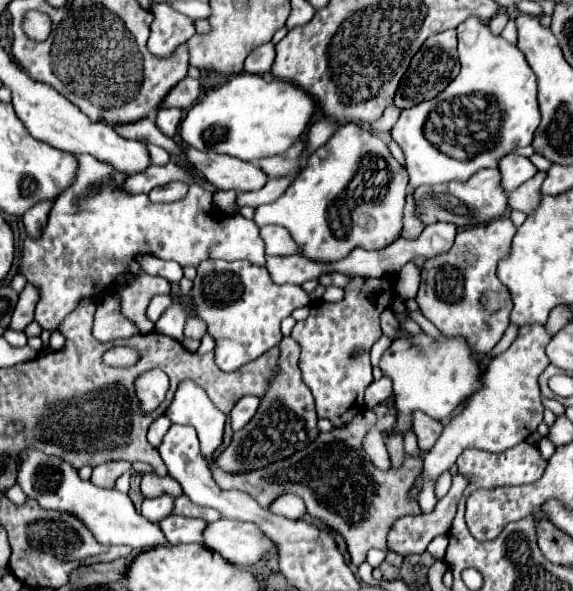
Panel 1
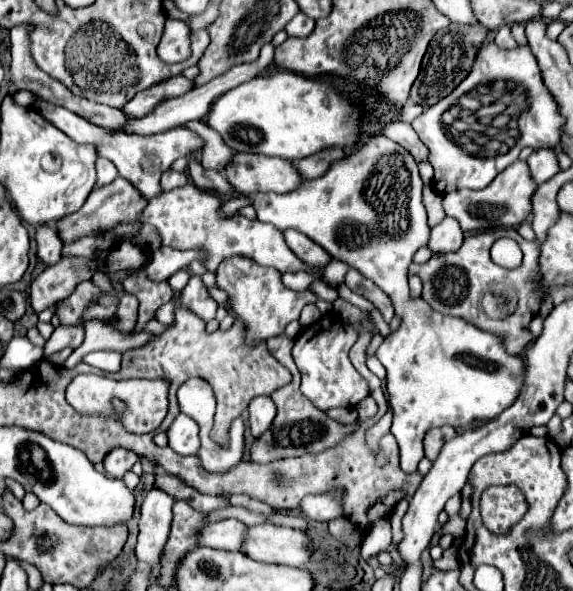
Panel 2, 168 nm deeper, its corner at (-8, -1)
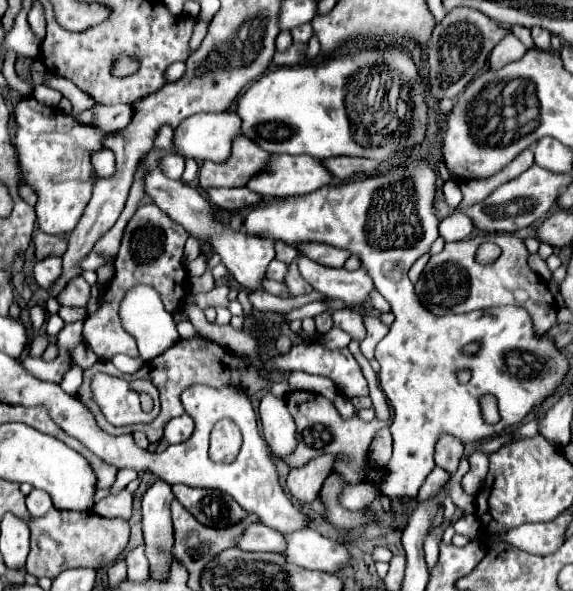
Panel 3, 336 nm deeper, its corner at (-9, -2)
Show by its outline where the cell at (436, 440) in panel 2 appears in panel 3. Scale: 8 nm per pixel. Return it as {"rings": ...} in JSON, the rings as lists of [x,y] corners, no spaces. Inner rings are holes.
{"rings":[[[451,436],[439,438],[435,448],[435,464],[439,468],[447,470],[449,474],[457,472],[461,456],[463,456],[463,444],[457,438],[451,438]]]}

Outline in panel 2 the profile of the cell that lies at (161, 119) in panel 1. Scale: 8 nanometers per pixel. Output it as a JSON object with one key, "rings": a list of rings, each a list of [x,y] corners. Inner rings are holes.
{"rings":[[[188,121],[188,123],[184,123],[184,127],[194,131],[204,141],[204,145],[202,145],[202,157],[204,157],[204,161],[202,161],[202,165],[206,169],[222,171],[222,167],[226,165],[226,161],[232,155],[230,147],[224,145],[222,137],[218,137],[218,133],[214,133],[204,121]]]}

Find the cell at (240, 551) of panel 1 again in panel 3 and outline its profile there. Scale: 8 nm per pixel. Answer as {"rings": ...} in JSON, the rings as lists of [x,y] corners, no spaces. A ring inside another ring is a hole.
{"rings":[[[313,528],[287,534],[285,538],[287,538],[287,550],[283,554],[287,554],[287,560],[307,570],[321,570],[335,574],[343,570],[343,566],[347,566],[351,560],[351,554],[343,542],[321,536]]]}

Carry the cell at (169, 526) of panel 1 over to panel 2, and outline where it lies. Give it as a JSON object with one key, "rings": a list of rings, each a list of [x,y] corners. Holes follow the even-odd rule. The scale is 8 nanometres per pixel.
{"rings":[[[224,519],[224,521],[216,521],[216,523],[206,523],[198,531],[196,539],[198,539],[198,545],[202,545],[202,547],[240,551],[244,533],[246,533],[244,523],[240,523],[236,519]]]}

